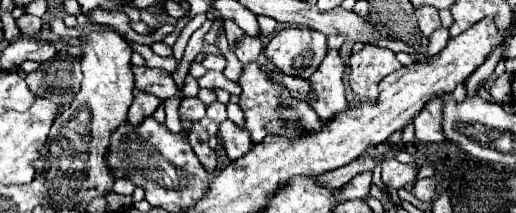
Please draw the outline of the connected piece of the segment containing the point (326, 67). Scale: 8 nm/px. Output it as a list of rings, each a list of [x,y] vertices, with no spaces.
[[[326,54],[318,70],[312,74],[310,84],[316,94],[316,102],[310,102],[310,106],[316,110],[322,122],[330,120],[334,114],[348,108],[346,96],[344,96],[344,72],[346,62],[340,54]]]

